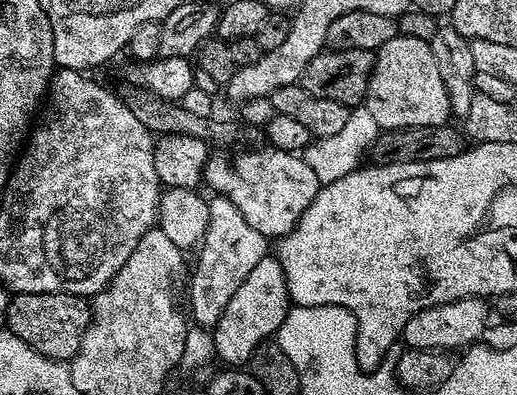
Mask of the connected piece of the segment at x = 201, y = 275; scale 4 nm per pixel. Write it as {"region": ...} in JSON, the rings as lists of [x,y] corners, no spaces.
{"region":[[[214,195],[209,198],[209,202],[206,238],[197,250],[198,262],[190,277],[190,309],[188,305],[193,324],[195,321],[203,325],[206,331],[213,330],[214,325],[220,323],[220,315],[224,315],[224,307],[228,307],[232,295],[236,295],[236,287],[240,287],[240,283],[248,279],[252,267],[256,267],[256,263],[268,255],[268,238],[249,225],[248,219],[240,215],[232,199]]]}

